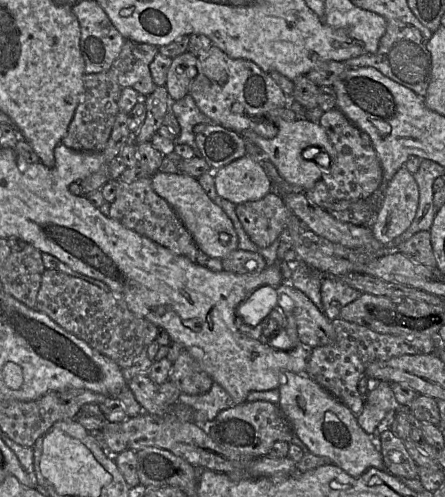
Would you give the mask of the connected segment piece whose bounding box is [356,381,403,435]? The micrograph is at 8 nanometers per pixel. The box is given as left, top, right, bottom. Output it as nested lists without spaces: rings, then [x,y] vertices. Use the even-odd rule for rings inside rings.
[[[379,381],[378,384],[373,384],[373,388],[369,390],[364,397],[364,406],[359,415],[356,415],[359,426],[369,435],[376,433],[380,422],[391,411],[395,411],[398,407],[403,407],[398,404],[390,384],[386,381]]]

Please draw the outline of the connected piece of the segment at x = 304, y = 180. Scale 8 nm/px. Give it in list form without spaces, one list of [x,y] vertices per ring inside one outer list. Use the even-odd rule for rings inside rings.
[[[277,119],[275,125],[278,128],[278,133],[272,139],[261,137],[254,131],[246,132],[245,139],[255,142],[265,157],[275,165],[280,176],[304,193],[321,180],[323,172],[335,158],[335,150],[326,131],[318,123],[308,119],[296,119],[295,121]]]

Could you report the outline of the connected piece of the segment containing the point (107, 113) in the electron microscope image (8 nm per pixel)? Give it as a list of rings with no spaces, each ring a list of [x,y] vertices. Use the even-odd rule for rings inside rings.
[[[112,68],[98,73],[85,73],[83,82],[83,98],[75,110],[61,143],[76,151],[102,152],[109,140],[116,116],[119,113],[118,100],[122,87],[119,85]]]

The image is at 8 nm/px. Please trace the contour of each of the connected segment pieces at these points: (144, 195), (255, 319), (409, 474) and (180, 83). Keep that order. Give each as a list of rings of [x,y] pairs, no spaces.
[[[150,178],[132,183],[124,183],[120,180],[113,181],[116,182],[117,189],[116,198],[109,206],[110,218],[169,249],[172,253],[185,256],[196,262],[200,249],[173,208],[153,190]]]
[[[262,286],[250,294],[237,309],[237,316],[249,326],[259,325],[277,306],[277,292],[273,287]]]
[[[391,429],[380,433],[380,441],[386,471],[395,477],[418,479],[419,466],[412,459],[401,439],[396,437]]]
[[[189,51],[172,59],[167,73],[165,87],[172,100],[179,100],[189,93],[189,87],[196,76],[197,57]]]

